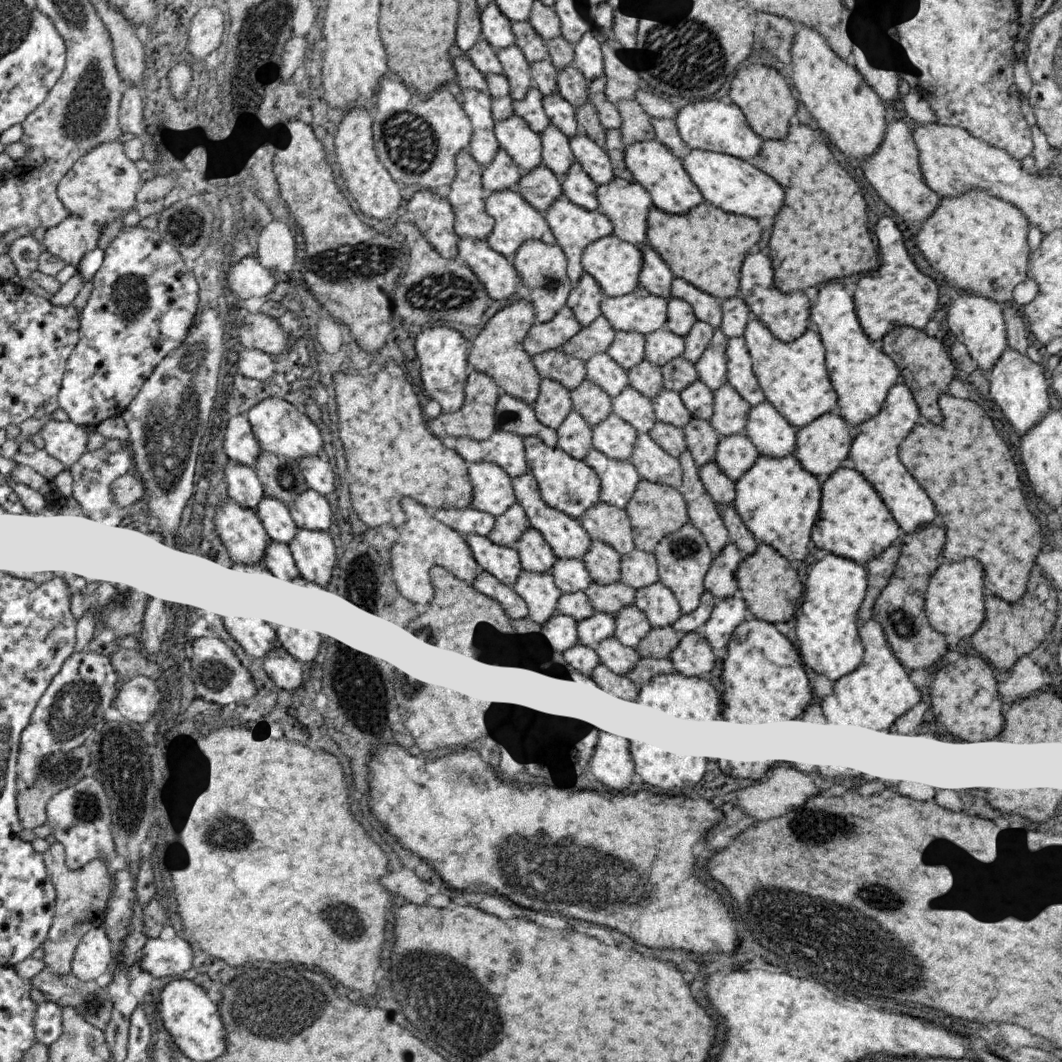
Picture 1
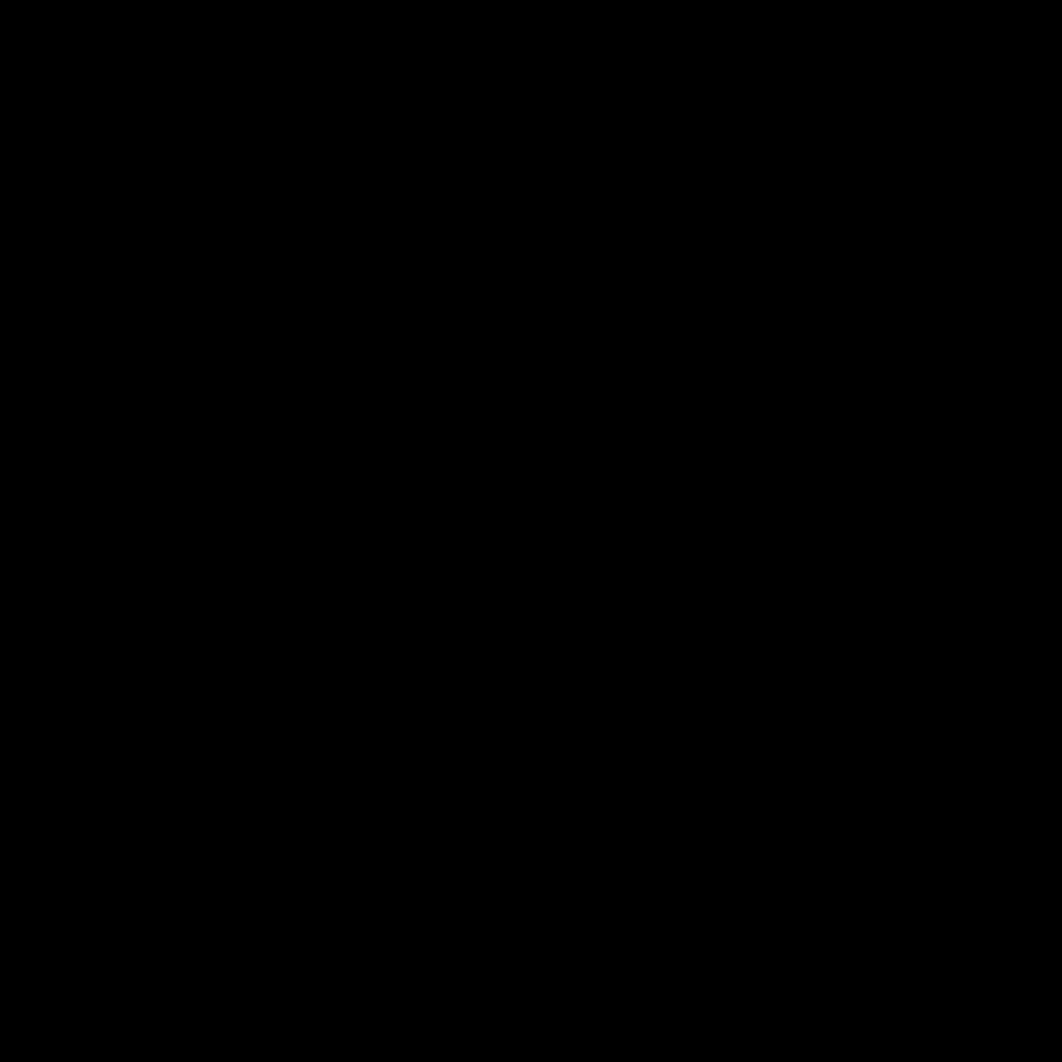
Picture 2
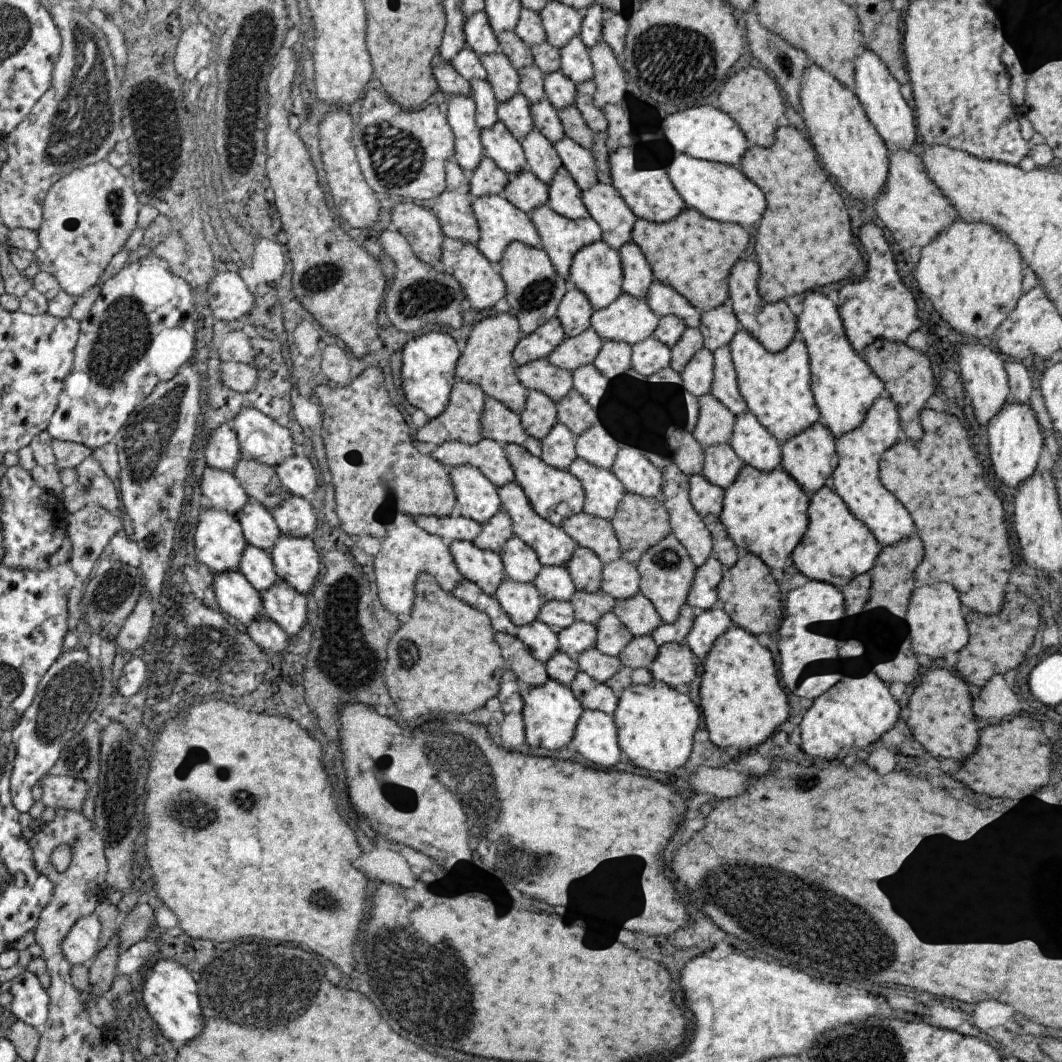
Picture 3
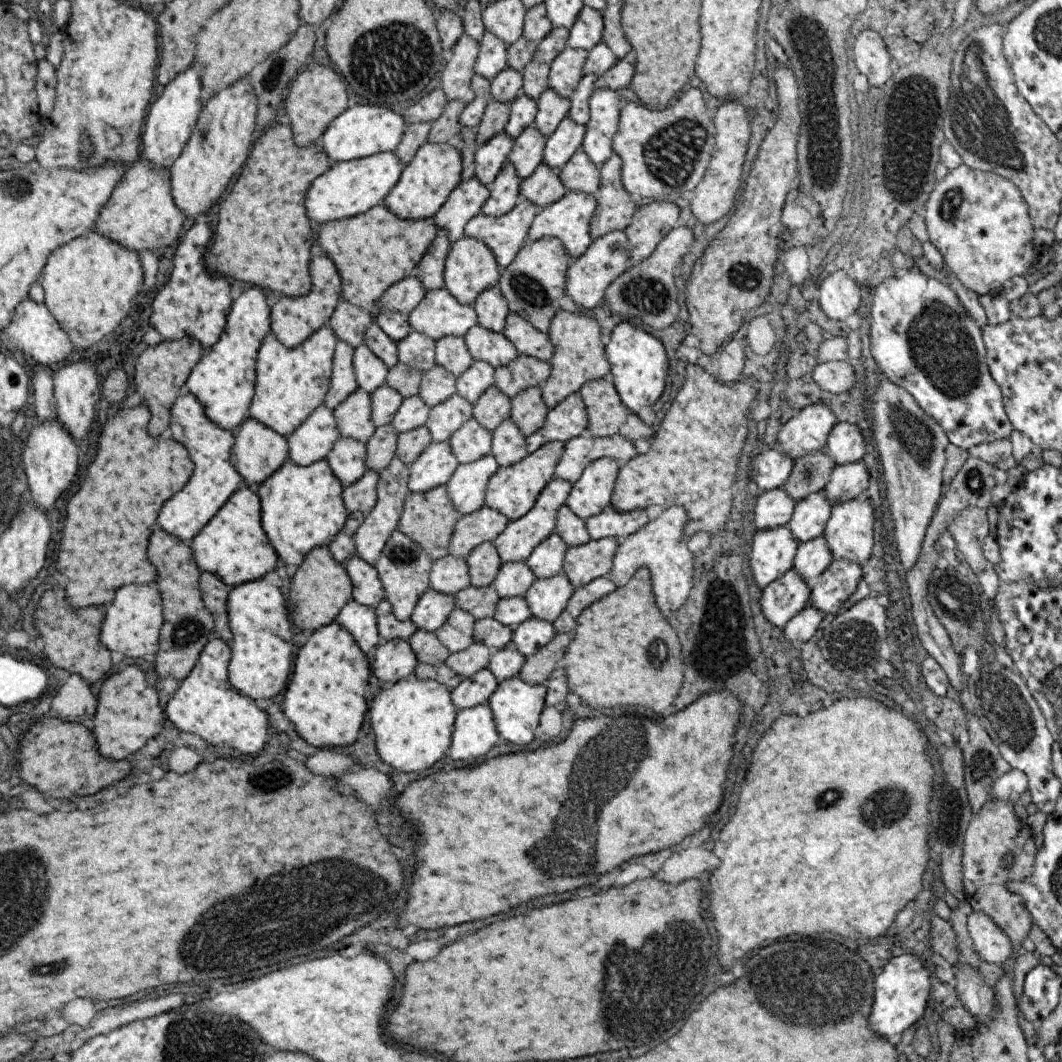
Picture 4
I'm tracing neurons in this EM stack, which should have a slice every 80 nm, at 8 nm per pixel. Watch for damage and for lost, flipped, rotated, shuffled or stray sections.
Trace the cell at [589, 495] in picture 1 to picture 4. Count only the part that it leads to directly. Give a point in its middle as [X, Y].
[512, 490]

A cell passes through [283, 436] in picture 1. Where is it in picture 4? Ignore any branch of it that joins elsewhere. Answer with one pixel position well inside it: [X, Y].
[805, 433]

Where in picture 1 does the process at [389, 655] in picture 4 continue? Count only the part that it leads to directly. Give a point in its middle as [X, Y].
[693, 655]

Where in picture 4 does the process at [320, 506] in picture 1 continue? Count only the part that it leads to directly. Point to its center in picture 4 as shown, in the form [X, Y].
[773, 509]

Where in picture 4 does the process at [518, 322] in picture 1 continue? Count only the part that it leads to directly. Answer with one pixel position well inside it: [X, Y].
[578, 357]

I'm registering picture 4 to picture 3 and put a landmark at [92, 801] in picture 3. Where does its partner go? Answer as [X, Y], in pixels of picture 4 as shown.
[969, 801]

